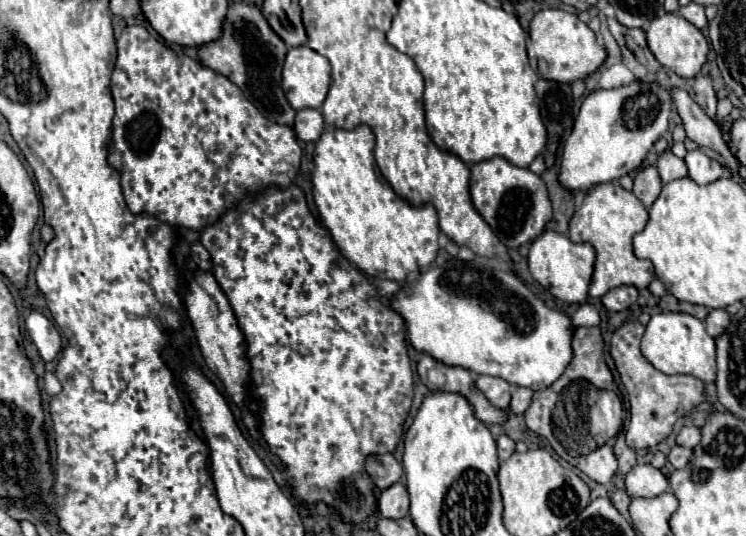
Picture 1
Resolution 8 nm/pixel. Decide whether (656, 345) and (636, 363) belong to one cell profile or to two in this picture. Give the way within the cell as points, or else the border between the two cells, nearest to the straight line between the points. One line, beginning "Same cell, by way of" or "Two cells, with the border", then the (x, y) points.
Two cells, with the border (645, 327), (640, 350), (643, 357), (655, 369), (667, 375), (692, 375), (697, 377), (697, 379), (701, 379), (706, 384)

